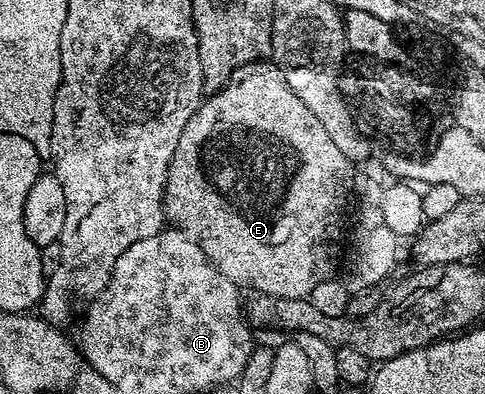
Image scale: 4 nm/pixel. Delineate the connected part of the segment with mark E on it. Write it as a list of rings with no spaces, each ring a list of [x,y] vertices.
[[[273,61],[249,62],[236,72],[222,86],[222,89],[211,93],[199,106],[198,111],[184,124],[184,132],[180,132],[180,140],[176,144],[176,152],[172,152],[172,160],[166,177],[166,191],[162,207],[166,210],[166,222],[193,242],[204,252],[206,261],[210,262],[220,273],[232,280],[232,284],[243,291],[267,294],[273,298],[305,298],[309,299],[312,288],[316,284],[324,284],[324,280],[333,277],[337,271],[338,257],[343,257],[342,221],[346,218],[346,205],[351,205],[352,191],[356,177],[355,167],[336,148],[334,141],[328,137],[328,132],[320,120],[292,88],[288,88],[288,80],[284,80],[284,72],[274,65]]]

